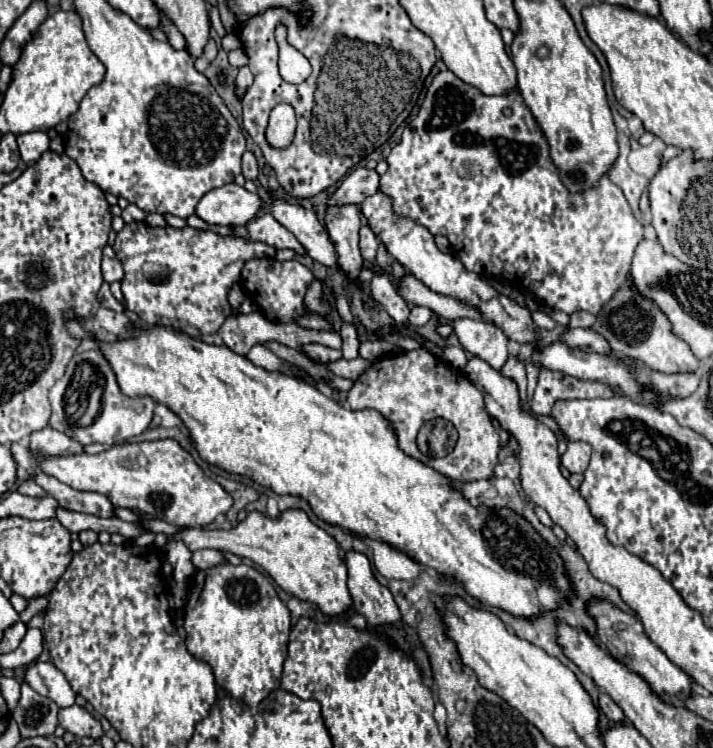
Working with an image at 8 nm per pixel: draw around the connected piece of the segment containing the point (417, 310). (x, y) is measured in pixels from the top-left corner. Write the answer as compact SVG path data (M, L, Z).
M411 307L411 313L409 313L409 325L411 327L421 327L429 321L431 317L431 311L427 307Z

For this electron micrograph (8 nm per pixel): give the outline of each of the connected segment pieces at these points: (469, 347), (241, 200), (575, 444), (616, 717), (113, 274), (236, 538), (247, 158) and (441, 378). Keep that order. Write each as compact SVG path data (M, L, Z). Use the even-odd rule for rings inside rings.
M457 319L453 327L465 351L469 351L475 357L481 357L497 371L505 365L509 357L509 339L505 339L505 333L499 333L495 325L475 319Z
M227 183L227 187L219 187L203 195L195 207L195 215L209 225L241 227L253 219L259 209L261 199L257 193L249 193L237 183Z
M571 441L567 443L567 451L561 457L561 463L569 473L585 473L589 459L591 459L591 445L585 441Z
M605 691L599 693L599 709L601 709L611 721L623 721L623 719L625 719L621 707L619 707Z
M105 245L103 247L101 269L103 269L103 279L107 283L113 283L113 281L121 281L123 279L123 267L121 267L119 259L115 257L115 251L111 249L111 245Z
M287 509L279 519L269 519L267 515L253 511L245 521L229 531L183 527L179 533L171 535L171 539L183 541L191 551L209 547L247 557L261 565L283 591L301 601L317 605L323 615L341 615L353 603L347 591L347 567L339 543L327 531L317 527L301 509Z
M245 151L241 157L241 167L243 167L243 175L245 179L255 179L257 177L257 159L251 151Z
M401 351L399 355L387 355L375 361L353 383L347 393L347 403L351 409L379 411L395 431L399 449L405 451L409 457L429 465L437 473L455 481L479 481L493 477L493 467L497 463L499 451L499 433L491 425L487 411L483 411L481 391L469 379L465 379L463 371L451 369L429 351ZM435 417L449 419L459 433L455 449L443 459L419 453L415 443L421 425Z

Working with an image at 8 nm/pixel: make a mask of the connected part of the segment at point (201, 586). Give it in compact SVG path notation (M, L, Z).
M221 563L205 571L195 571L189 581L183 627L187 631L187 651L213 669L217 685L221 685L231 697L247 703L249 707L257 707L271 691L279 689L281 669L287 657L291 615L287 605L277 597L277 591L269 583L269 579L255 567L243 563Z

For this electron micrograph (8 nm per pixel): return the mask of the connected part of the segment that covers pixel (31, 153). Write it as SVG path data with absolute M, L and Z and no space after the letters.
M33 131L27 135L17 137L17 147L21 153L21 159L25 165L33 165L47 149L49 149L49 137L43 131Z

